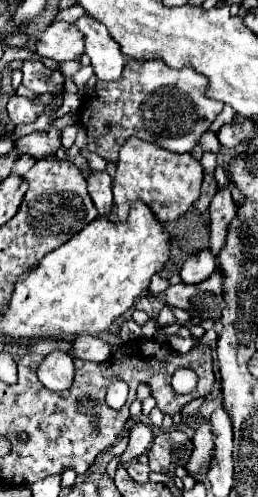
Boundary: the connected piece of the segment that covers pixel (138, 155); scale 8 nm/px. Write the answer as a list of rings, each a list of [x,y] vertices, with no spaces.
[[[136,136],[128,138],[120,150],[120,160],[114,176],[114,204],[118,208],[118,218],[128,220],[132,202],[142,200],[154,212],[158,222],[178,220],[188,212],[188,208],[200,198],[202,184],[202,166],[192,154],[174,154],[156,144],[144,142]]]

